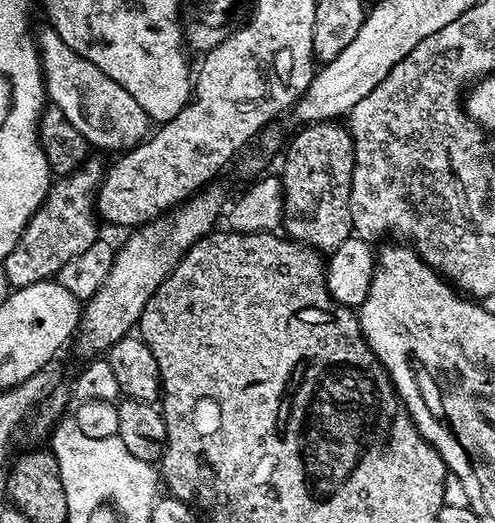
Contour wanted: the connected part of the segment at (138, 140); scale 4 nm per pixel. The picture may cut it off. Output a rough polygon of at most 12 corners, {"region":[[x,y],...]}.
{"region":[[55,29],[37,32],[45,96],[94,149],[149,135],[137,98]]}

